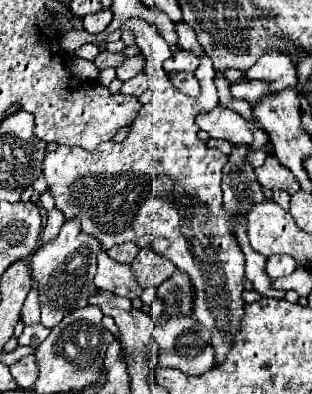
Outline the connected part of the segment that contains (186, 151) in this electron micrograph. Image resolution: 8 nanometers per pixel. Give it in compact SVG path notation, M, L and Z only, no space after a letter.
M130 19L122 25L120 31L132 31L136 35L136 45L142 49L146 57L146 69L149 90L153 92L150 103L142 106L138 117L130 125L130 135L124 143L102 143L94 153L84 151L82 147L58 147L50 151L44 159L44 175L48 181L48 189L54 195L56 207L64 213L66 219L78 217L82 223L82 231L98 237L102 249L110 249L118 243L134 241L138 247L154 247L164 257L168 257L180 271L186 271L190 283L194 285L194 317L212 333L212 343L216 349L216 365L226 357L232 347L232 341L238 333L238 323L244 315L244 257L236 237L226 229L226 209L222 209L222 167L228 157L222 151L208 149L204 141L198 139L196 117L198 113L208 113L218 105L218 93L214 87L214 67L206 57L204 49L196 41L194 29L188 23L176 23L178 45L186 51L192 51L200 57L198 77L200 77L200 95L188 97L172 87L172 81L162 69L162 63L170 57L168 43L160 37L154 25L142 19Z

